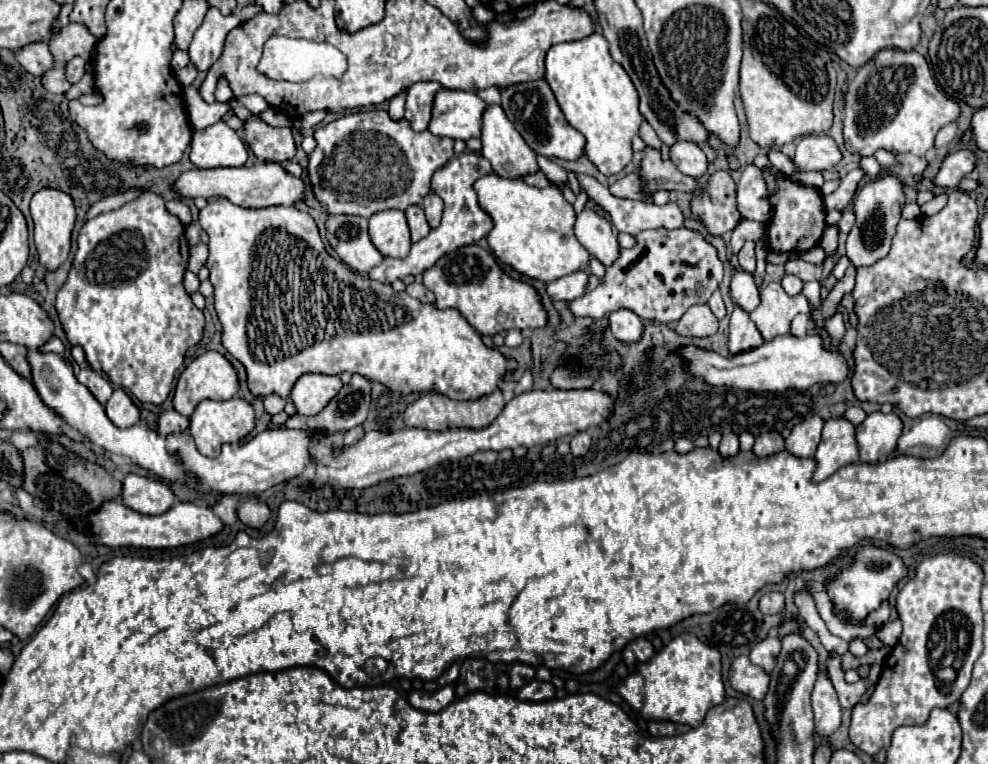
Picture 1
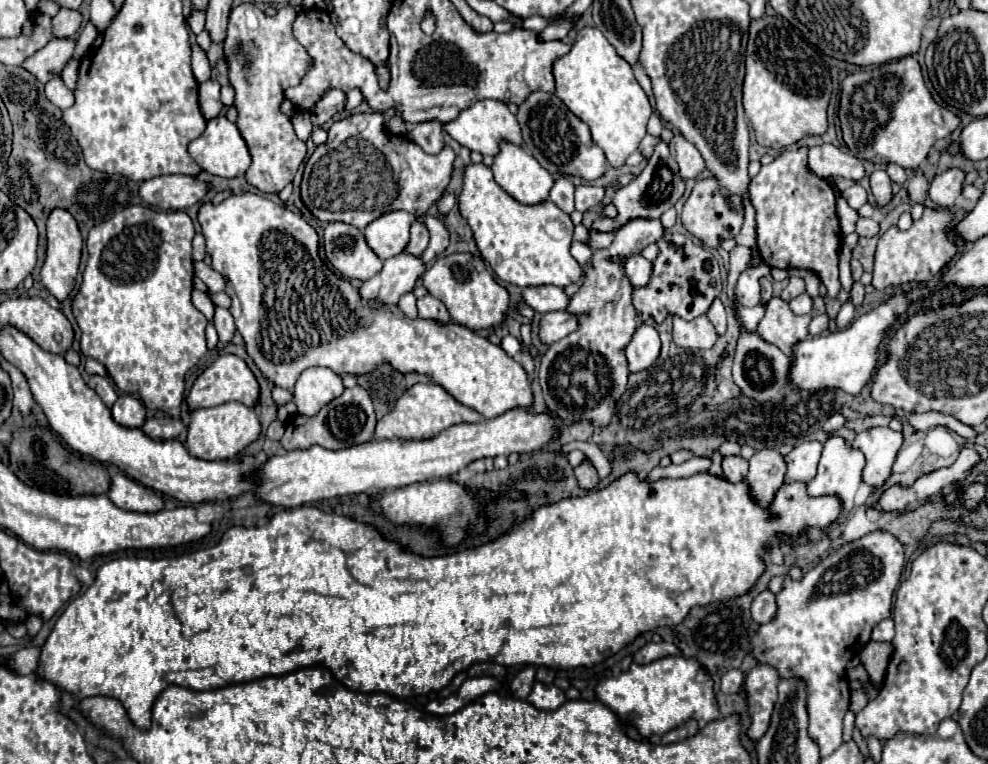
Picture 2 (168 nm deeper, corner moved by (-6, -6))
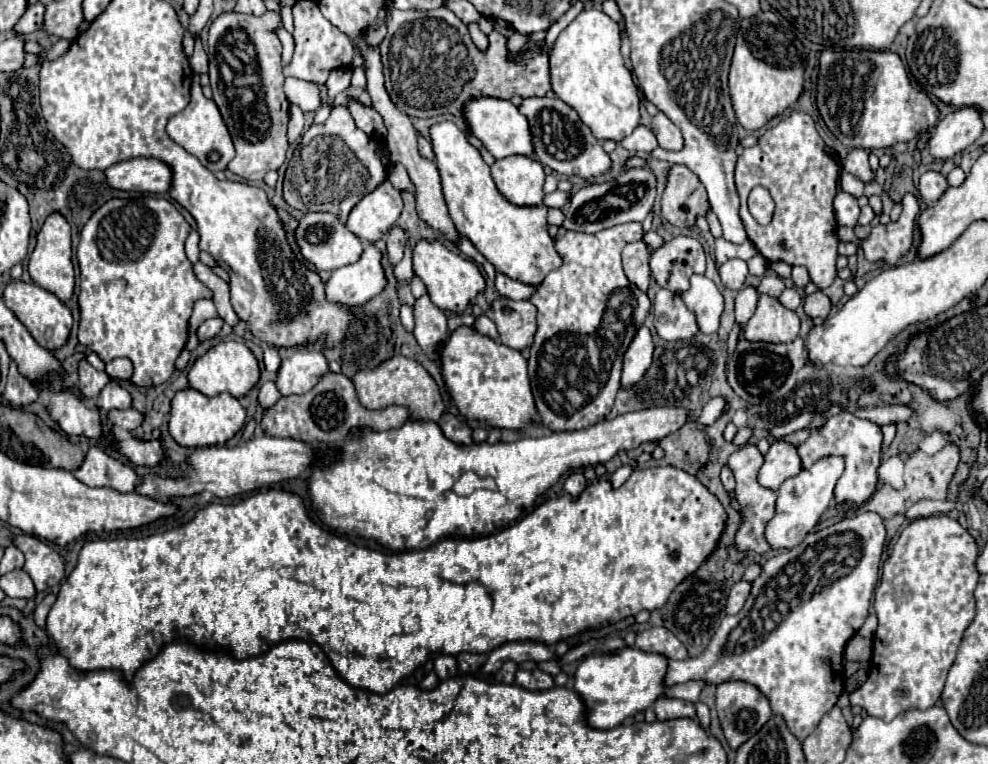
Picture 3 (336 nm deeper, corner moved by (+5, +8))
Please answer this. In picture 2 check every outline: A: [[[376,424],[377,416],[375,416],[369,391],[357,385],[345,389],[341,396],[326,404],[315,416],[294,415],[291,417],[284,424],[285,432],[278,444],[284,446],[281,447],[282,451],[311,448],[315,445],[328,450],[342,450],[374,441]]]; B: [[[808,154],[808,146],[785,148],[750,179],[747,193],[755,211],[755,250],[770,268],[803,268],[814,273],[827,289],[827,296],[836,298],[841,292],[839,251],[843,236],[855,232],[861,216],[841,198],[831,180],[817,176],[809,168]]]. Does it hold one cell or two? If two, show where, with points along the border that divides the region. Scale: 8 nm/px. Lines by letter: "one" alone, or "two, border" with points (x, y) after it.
A: one
B: two, border (838, 194), (836, 197), (836, 215), (840, 232), (843, 235)

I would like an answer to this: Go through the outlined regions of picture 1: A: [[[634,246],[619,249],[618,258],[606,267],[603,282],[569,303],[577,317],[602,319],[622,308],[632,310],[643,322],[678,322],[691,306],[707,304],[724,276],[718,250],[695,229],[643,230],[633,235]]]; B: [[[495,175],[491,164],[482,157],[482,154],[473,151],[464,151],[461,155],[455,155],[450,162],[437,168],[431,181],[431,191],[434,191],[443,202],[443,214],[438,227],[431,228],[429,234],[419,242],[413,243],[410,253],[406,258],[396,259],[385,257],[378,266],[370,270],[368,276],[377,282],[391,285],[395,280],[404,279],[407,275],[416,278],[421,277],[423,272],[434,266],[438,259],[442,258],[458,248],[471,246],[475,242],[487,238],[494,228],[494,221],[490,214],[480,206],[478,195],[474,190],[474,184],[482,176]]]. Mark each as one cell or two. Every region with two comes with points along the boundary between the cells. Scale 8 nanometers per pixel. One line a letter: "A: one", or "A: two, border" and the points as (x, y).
A: one
B: one

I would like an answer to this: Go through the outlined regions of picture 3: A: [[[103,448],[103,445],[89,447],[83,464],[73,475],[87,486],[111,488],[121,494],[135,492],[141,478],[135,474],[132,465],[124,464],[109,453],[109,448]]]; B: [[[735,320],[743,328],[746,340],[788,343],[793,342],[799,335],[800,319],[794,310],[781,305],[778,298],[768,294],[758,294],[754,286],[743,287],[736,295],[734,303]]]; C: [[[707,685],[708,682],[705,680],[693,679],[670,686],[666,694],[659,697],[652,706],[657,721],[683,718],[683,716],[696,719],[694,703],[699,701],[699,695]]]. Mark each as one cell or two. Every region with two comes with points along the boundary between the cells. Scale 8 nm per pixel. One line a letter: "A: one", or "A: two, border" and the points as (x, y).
A: one
B: two, border (759, 294), (755, 309), (746, 320), (743, 328)
C: two, border (664, 696), (679, 697), (693, 703)

